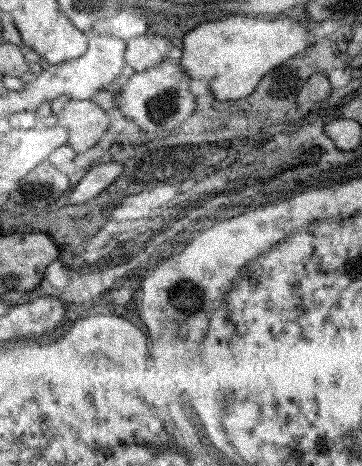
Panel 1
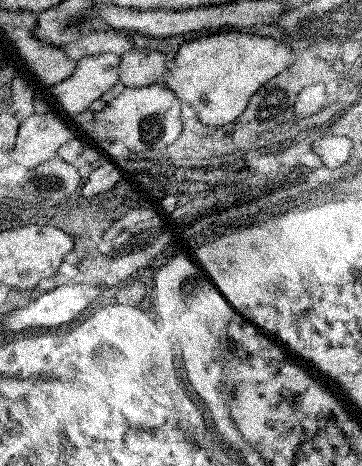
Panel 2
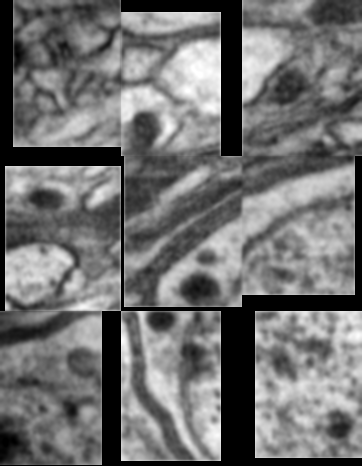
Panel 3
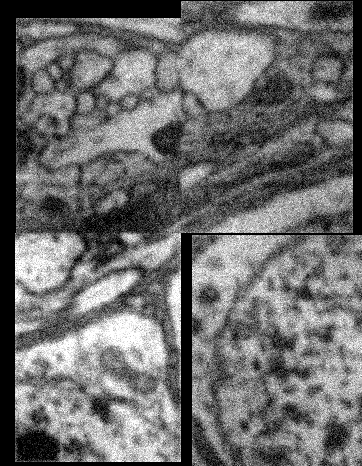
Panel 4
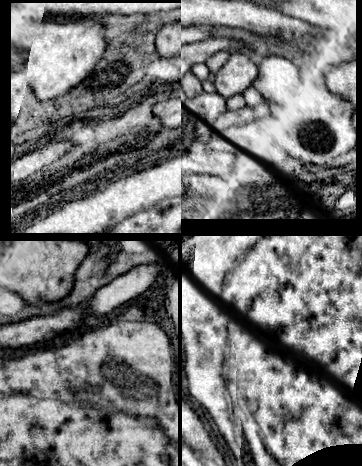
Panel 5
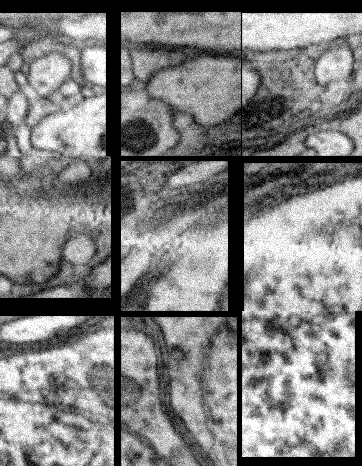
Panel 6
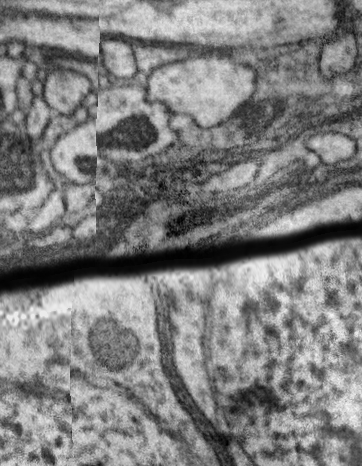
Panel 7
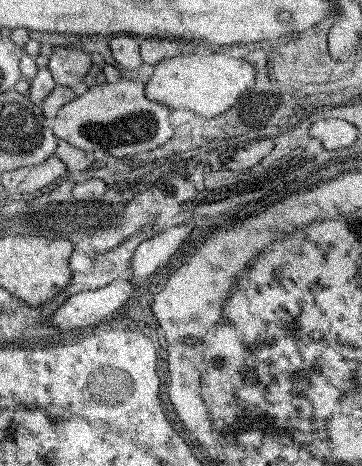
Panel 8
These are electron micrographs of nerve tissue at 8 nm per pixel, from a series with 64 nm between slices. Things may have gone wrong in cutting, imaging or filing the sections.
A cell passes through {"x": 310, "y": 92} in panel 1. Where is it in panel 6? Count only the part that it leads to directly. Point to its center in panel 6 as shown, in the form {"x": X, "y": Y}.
{"x": 333, "y": 64}

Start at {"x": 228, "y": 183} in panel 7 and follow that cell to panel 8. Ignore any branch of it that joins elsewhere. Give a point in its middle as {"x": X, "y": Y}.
{"x": 246, "y": 158}

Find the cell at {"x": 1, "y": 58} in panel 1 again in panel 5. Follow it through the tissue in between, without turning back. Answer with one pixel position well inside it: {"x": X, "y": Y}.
{"x": 191, "y": 85}

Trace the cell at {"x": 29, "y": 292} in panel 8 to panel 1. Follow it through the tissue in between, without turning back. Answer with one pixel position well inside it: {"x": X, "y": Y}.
{"x": 14, "y": 263}

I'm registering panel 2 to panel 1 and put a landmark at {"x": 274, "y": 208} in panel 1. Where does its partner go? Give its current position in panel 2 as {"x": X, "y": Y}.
{"x": 264, "y": 229}

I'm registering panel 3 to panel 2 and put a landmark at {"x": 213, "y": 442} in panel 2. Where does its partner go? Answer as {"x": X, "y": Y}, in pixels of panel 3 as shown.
{"x": 175, "y": 452}

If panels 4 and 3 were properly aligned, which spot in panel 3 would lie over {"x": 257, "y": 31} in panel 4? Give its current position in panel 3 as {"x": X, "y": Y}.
{"x": 267, "y": 31}

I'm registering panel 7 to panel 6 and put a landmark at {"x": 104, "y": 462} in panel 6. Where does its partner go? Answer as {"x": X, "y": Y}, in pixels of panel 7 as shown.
{"x": 107, "y": 424}

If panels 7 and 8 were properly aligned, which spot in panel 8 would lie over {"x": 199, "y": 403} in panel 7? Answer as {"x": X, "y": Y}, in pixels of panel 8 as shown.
{"x": 194, "y": 429}

